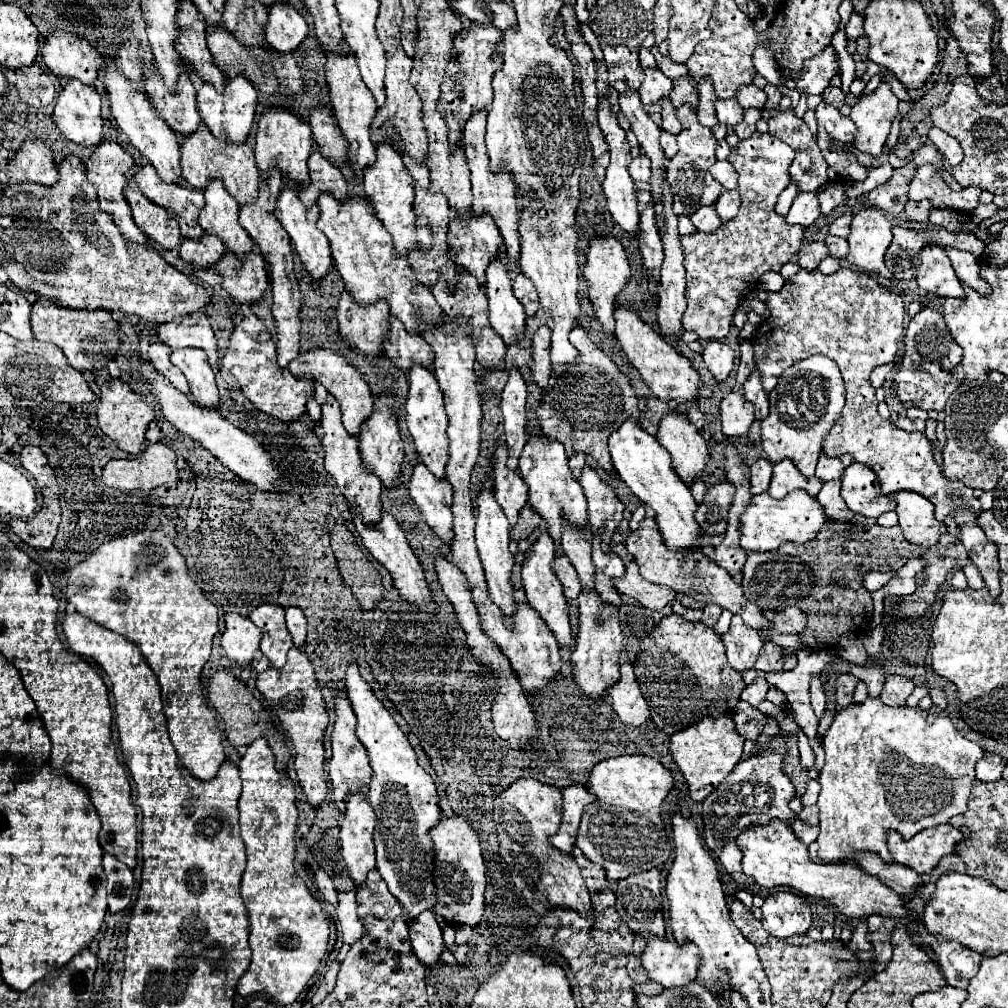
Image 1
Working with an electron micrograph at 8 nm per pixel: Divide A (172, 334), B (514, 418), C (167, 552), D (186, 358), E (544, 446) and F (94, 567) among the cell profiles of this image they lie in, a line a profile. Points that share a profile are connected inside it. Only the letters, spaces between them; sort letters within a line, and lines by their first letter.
A
B
C F
D
E

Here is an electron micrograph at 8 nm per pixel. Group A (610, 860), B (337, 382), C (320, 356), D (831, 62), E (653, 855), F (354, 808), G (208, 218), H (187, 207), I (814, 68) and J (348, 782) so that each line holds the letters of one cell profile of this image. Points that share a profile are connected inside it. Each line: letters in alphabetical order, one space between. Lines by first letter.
A E
B C
D I
F
G
H
J

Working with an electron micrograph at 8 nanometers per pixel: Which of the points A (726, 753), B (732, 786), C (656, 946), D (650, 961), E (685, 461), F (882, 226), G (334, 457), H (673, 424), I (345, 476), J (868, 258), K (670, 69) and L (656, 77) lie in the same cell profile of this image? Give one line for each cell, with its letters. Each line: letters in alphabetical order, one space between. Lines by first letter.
A
B
C D
E H
F J
G I
K
L

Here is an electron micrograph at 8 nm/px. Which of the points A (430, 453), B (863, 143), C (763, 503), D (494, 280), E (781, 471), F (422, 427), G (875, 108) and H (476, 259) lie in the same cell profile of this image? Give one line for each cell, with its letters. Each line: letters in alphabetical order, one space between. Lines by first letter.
A F
B G
C
D
E
H

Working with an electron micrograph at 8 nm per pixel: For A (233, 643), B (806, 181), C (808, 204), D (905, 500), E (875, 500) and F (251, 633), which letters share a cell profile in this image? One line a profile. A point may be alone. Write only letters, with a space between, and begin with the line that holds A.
A F
B
C
D
E

